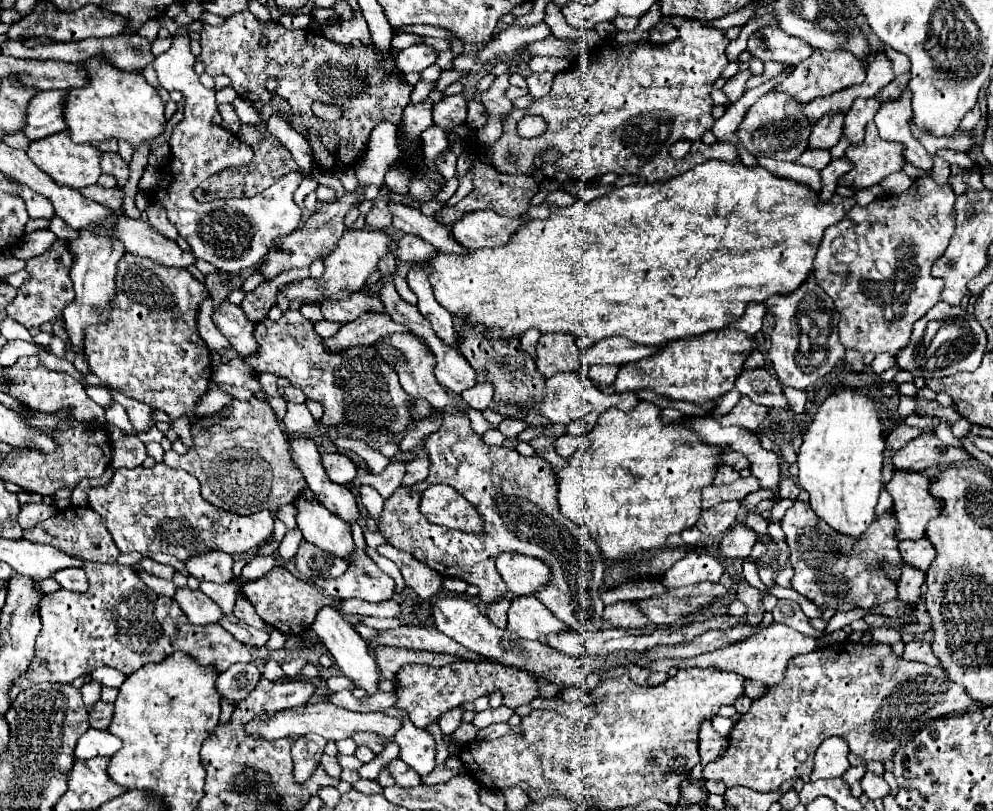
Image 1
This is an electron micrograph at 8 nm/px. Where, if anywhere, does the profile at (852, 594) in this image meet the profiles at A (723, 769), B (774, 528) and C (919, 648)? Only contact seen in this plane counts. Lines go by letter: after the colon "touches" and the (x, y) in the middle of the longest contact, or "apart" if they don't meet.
A: apart
B: touches (783, 531)
C: apart

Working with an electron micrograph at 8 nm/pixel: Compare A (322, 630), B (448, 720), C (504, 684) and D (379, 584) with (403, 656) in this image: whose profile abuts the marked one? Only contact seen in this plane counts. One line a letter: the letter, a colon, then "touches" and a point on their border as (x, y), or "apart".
A: touches (375, 663)
B: apart
C: touches (424, 663)
D: apart

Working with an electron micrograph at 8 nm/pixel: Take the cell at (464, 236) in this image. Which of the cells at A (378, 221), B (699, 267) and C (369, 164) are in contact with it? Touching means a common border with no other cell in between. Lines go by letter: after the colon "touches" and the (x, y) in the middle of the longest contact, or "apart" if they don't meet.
A: apart
B: touches (498, 245)
C: apart

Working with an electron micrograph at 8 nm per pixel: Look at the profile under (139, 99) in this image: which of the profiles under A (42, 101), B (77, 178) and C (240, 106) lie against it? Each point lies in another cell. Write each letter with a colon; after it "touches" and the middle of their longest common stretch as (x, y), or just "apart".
A: touches (62, 111)
B: touches (73, 140)
C: apart

